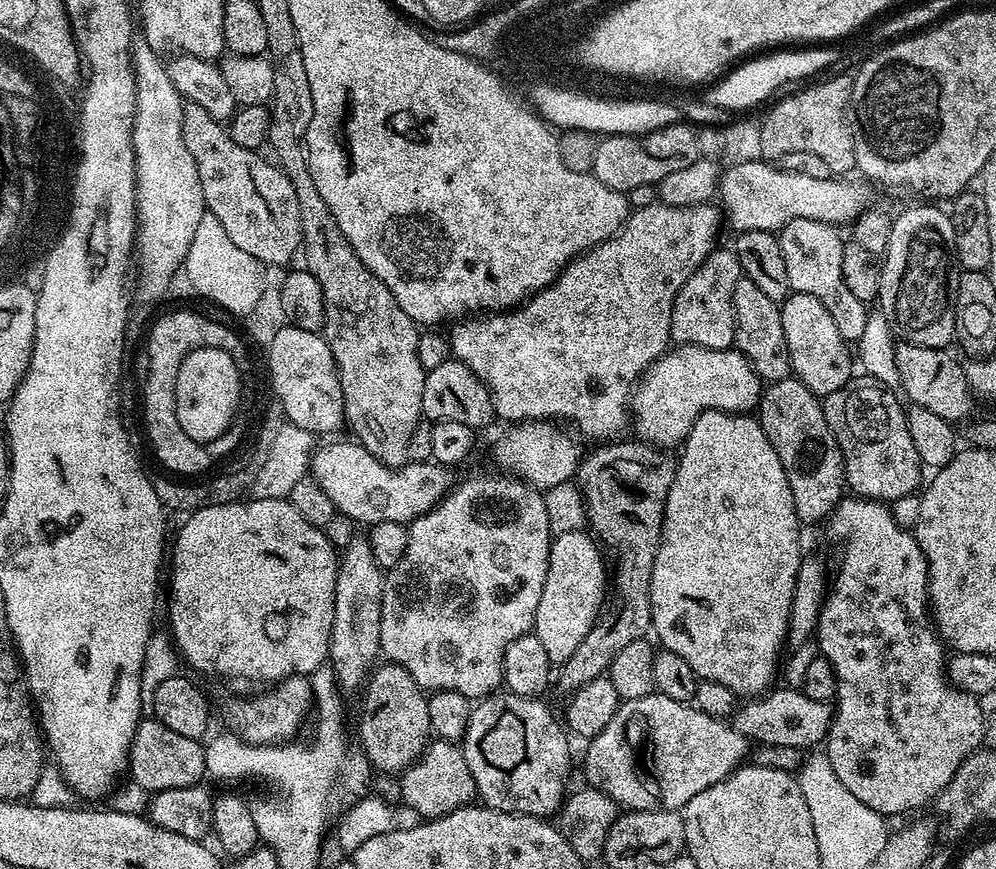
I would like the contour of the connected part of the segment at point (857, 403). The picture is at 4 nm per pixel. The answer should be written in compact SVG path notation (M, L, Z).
M853 378L842 390L834 390L834 394L823 397L824 417L838 442L840 452L844 455L844 479L847 487L853 488L855 495L860 498L893 502L908 496L916 487L919 489L922 465L918 450L914 450L914 438L910 438L908 417L905 409L900 409L896 401L896 392L879 384L871 378Z

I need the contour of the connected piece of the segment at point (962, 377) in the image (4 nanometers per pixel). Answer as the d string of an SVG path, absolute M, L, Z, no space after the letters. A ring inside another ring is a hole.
M903 342L897 343L896 346L896 361L898 362L898 366L900 367L900 383L899 387L901 389L904 388L904 392L906 395L912 399L911 403L915 405L917 408L925 408L926 410L930 410L930 414L938 414L938 418L946 418L947 420L953 422L959 422L959 420L967 421L969 417L968 415L972 412L972 396L974 397L974 388L970 383L970 377L966 371L965 365L962 363L959 364L958 361L955 360L954 357L951 356L951 351L945 350L943 348L927 348L926 346L918 346L917 344L905 344Z

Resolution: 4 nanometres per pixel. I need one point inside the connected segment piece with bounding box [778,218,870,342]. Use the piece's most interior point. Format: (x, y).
(812, 250)

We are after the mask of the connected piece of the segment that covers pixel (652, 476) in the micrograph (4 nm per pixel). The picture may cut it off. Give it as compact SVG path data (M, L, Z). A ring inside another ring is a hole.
M596 446L593 448L596 449L589 456L587 453L581 459L578 469L578 487L580 496L584 500L586 524L591 535L597 541L603 536L614 536L620 542L620 546L624 550L624 558L622 558L622 566L614 569L620 575L620 584L616 588L622 588L622 592L626 592L624 596L628 596L628 598L617 598L613 595L607 608L610 609L610 618L616 616L614 622L610 622L606 626L606 632L600 638L598 638L598 628L592 628L590 634L586 634L586 638L582 638L582 642L578 642L574 654L570 654L570 658L566 658L566 662L559 665L560 688L565 694L571 694L577 688L585 686L586 683L603 677L612 664L612 659L618 654L618 650L630 646L630 642L643 640L649 635L652 627L652 604L648 601L648 591L652 577L652 563L660 545L660 536L664 532L664 504L658 504L658 496L662 502L662 494L665 494L662 490L662 482L666 479L667 473L660 468L648 469L648 478L651 484L658 484L658 480L660 480L660 492L656 486L656 492L652 490L652 498L648 492L648 498L646 498L646 494L642 494L644 502L634 504L634 498L626 496L618 488L618 480L624 474L622 468L611 466L610 474L604 472L604 467L610 464L610 452L604 449L607 447Z

